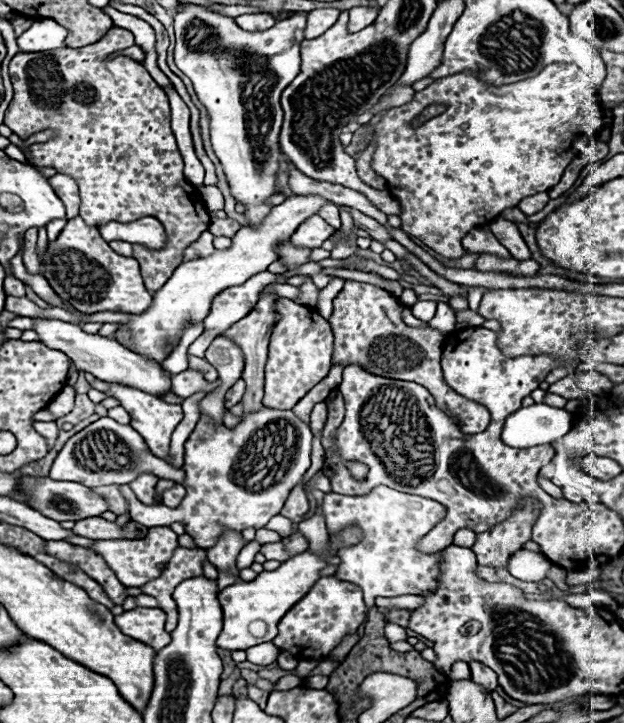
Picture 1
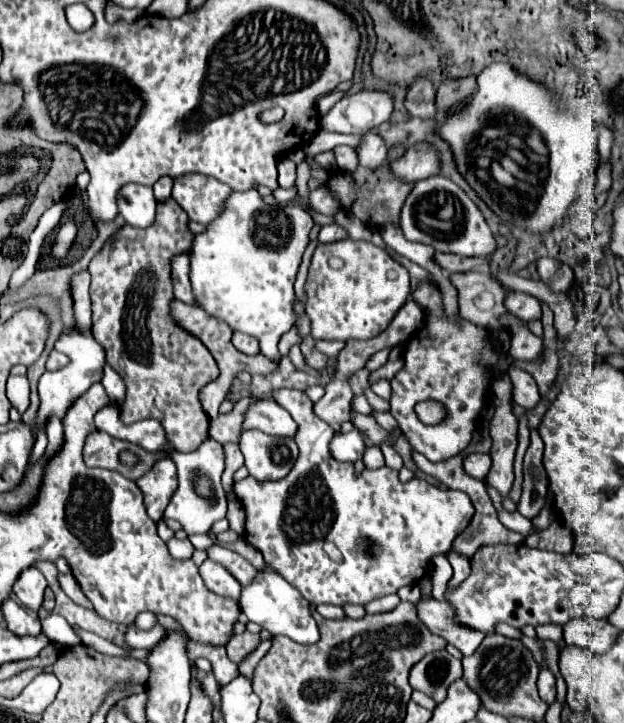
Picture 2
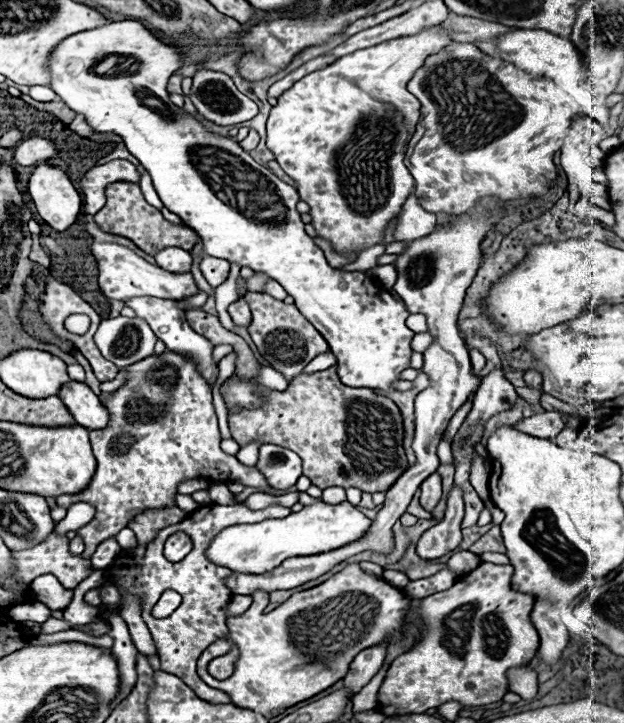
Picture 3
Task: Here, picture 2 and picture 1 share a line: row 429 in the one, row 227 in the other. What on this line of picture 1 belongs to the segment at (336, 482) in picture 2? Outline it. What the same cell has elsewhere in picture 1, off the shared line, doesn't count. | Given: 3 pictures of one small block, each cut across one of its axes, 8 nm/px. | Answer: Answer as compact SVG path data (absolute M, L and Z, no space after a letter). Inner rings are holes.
M318 214L306 218L298 230L292 234L292 244L296 248L320 248L324 240L328 240L336 230L330 228Z

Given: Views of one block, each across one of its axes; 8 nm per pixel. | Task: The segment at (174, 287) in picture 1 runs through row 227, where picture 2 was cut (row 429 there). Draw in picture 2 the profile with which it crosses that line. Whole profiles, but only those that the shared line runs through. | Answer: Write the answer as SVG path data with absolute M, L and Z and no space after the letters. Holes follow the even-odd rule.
M258 400L250 404L246 412L246 420L242 424L242 430L258 428L270 436L286 436L294 438L298 424L288 416L288 412L274 400Z

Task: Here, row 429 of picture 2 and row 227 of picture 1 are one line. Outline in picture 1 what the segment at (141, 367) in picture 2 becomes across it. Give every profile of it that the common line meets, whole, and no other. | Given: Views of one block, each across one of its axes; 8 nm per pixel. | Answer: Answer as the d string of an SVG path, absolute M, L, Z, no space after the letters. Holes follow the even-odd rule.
M112 28L96 44L84 48L58 48L30 54L18 52L10 60L14 98L6 110L4 124L20 138L28 138L40 130L54 130L54 138L30 146L32 164L50 166L78 182L82 200L80 216L86 220L86 224L100 226L112 220L128 224L144 216L154 216L164 224L168 240L162 250L134 248L134 258L140 262L144 284L150 292L156 292L184 260L184 250L208 230L210 216L206 206L200 204L200 194L196 188L184 182L184 162L170 130L170 106L164 90L152 80L146 68L132 58L108 58L108 54L130 46L134 46L134 36L128 30Z

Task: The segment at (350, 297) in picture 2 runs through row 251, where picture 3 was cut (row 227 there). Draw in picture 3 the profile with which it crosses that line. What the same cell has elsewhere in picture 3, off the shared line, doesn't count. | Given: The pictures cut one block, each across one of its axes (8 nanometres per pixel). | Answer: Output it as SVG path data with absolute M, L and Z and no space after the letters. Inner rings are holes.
M438 24L412 36L402 36L356 50L338 58L330 66L304 76L282 96L278 96L278 104L272 106L266 124L266 144L274 152L282 170L298 182L300 198L310 204L312 226L318 236L330 240L338 252L360 252L380 244L388 222L398 216L402 204L410 196L414 178L402 160L406 154L406 144L416 132L422 104L408 92L406 86L414 72L424 64L426 56L440 52L450 44L452 38L448 30Z

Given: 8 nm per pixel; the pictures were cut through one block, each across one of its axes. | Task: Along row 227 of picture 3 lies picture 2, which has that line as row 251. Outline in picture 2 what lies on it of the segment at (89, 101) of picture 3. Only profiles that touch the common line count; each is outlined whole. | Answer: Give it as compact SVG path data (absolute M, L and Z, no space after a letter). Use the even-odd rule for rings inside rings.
M258 190L232 192L222 212L212 220L202 234L196 234L190 246L190 284L192 294L202 310L226 322L234 332L244 332L260 342L260 352L268 358L280 358L278 340L296 322L292 314L294 280L302 254L308 246L308 234L314 222L302 208L294 206L268 206Z

